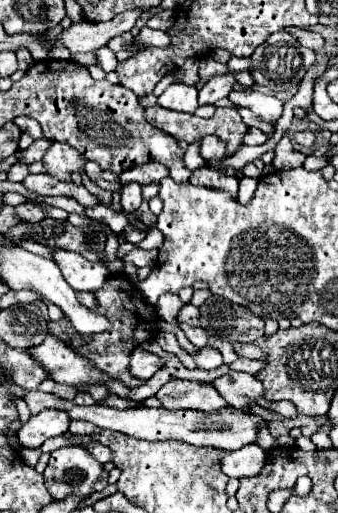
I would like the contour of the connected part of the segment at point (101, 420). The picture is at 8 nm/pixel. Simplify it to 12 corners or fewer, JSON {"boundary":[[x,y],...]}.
{"boundary":[[41,391],[33,415],[63,409],[71,419],[137,439],[179,439],[237,451],[257,443],[263,417],[233,407],[213,413],[79,407]]}

